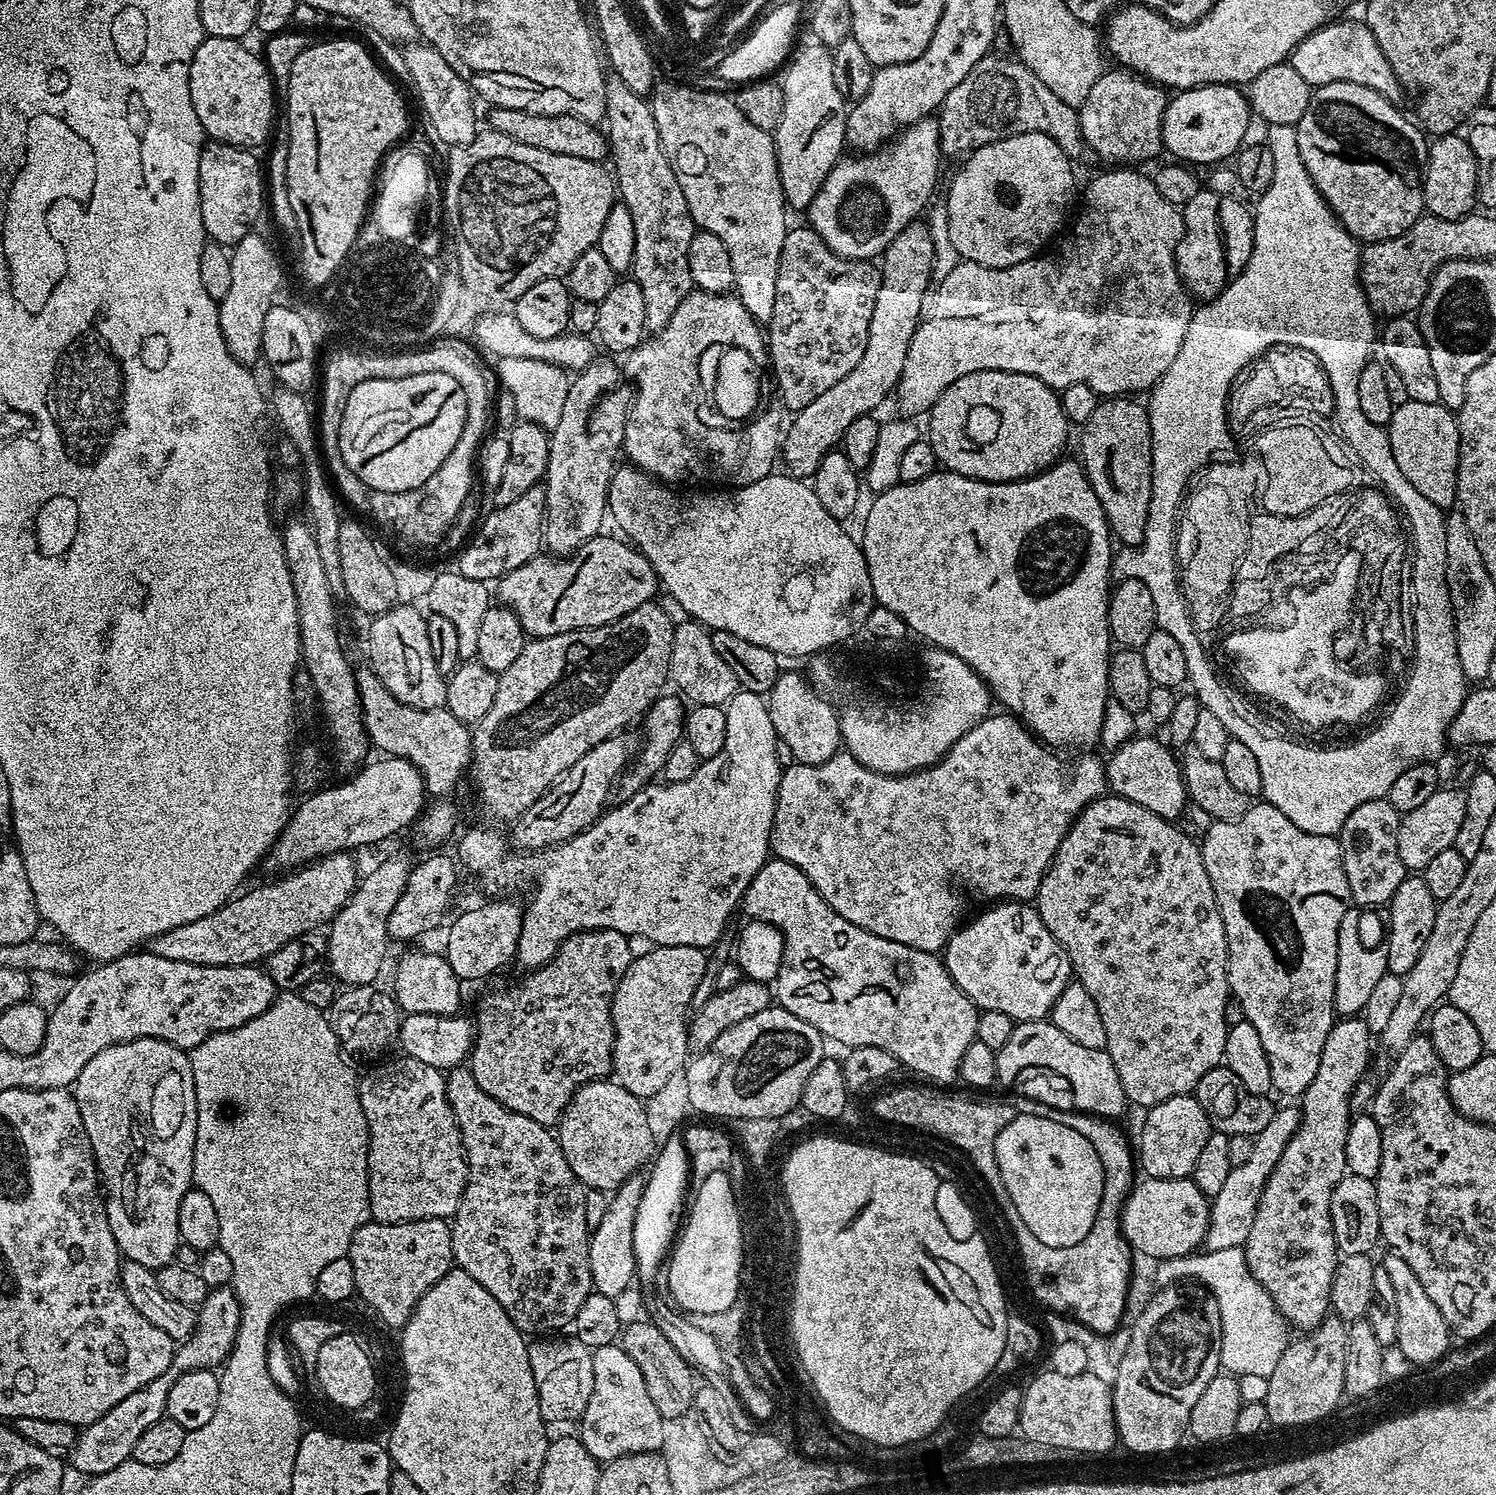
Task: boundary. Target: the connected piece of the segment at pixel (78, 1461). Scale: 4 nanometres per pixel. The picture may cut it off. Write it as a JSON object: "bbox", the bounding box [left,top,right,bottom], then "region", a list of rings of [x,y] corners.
{"bbox":[70,1287,240,1478],"region":[[[231,1287],[211,1289],[196,1313],[194,1334],[173,1351],[172,1365],[161,1376],[154,1378],[154,1382],[142,1386],[142,1390],[134,1390],[130,1398],[122,1398],[114,1410],[102,1414],[100,1420],[95,1420],[79,1433],[70,1453],[73,1470],[81,1472],[84,1478],[91,1478],[106,1474],[132,1459],[138,1438],[142,1438],[142,1434],[150,1430],[154,1422],[165,1419],[168,1411],[166,1398],[170,1398],[170,1390],[178,1378],[187,1372],[219,1369],[232,1355],[239,1329],[240,1302],[235,1291]]]}

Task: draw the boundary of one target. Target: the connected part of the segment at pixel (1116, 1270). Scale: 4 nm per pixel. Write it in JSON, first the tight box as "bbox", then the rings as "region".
{"bbox":[1067,1110,1134,1334],"region":[[[1072,1110],[1067,1113],[1072,1119],[1070,1130],[1078,1130],[1082,1138],[1090,1138],[1090,1146],[1098,1150],[1098,1159],[1102,1162],[1102,1174],[1104,1175],[1104,1189],[1102,1190],[1102,1202],[1098,1202],[1098,1218],[1094,1218],[1094,1226],[1090,1226],[1090,1234],[1072,1249],[1072,1309],[1067,1312],[1073,1320],[1079,1324],[1085,1324],[1089,1330],[1097,1334],[1111,1334],[1121,1327],[1124,1316],[1124,1307],[1130,1304],[1128,1295],[1128,1282],[1132,1278],[1132,1265],[1134,1252],[1128,1243],[1128,1239],[1120,1227],[1120,1218],[1124,1210],[1124,1202],[1128,1199],[1130,1189],[1133,1187],[1132,1164],[1134,1168],[1134,1152],[1128,1149],[1128,1140],[1115,1128],[1115,1123],[1104,1118],[1097,1118],[1091,1114],[1081,1114]]]}

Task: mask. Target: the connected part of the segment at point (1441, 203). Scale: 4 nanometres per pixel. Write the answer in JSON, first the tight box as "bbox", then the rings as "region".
{"bbox":[1422,135,1478,220],"region":[[[1463,135],[1437,136],[1427,145],[1426,163],[1422,169],[1422,183],[1424,207],[1431,215],[1443,220],[1457,220],[1469,215],[1478,204],[1477,182],[1478,166],[1474,162],[1474,150],[1470,150],[1467,139]]]}

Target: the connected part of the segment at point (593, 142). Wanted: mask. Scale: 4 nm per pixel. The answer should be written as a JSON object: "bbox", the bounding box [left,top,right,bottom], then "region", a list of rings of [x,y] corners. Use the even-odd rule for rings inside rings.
{"bbox":[487,107,609,162],"region":[[[489,107],[487,127],[494,132],[501,132],[514,142],[522,142],[526,146],[534,146],[542,150],[550,150],[550,154],[570,154],[574,158],[586,158],[597,162],[603,161],[609,155],[608,138],[600,132],[595,123],[583,120],[580,116],[562,114],[561,116],[547,116],[523,112],[513,108]],[[604,156],[604,157],[603,157]]]}

